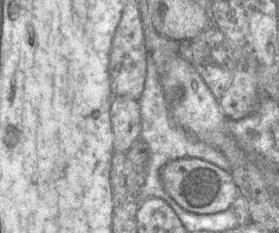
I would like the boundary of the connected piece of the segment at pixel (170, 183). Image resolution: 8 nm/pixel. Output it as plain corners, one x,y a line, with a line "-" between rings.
181,158
167,163
160,172
165,192
184,210
214,214
231,208
238,190
228,171
197,158

